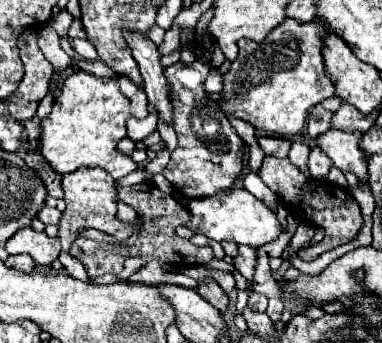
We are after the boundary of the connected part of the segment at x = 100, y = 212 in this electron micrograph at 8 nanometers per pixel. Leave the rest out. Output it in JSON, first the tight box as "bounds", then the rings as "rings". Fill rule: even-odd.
{"bounds":[58,168,134,252],"rings":[[[78,168],[78,170],[62,176],[62,188],[64,188],[66,210],[64,210],[60,226],[58,226],[60,228],[58,238],[62,242],[64,252],[72,246],[72,242],[76,240],[76,236],[82,228],[96,228],[96,230],[102,230],[106,234],[112,234],[118,240],[126,240],[132,236],[134,226],[122,222],[116,216],[118,200],[116,200],[114,178],[110,178],[110,174],[106,174],[106,170],[102,170],[102,168]]]}

